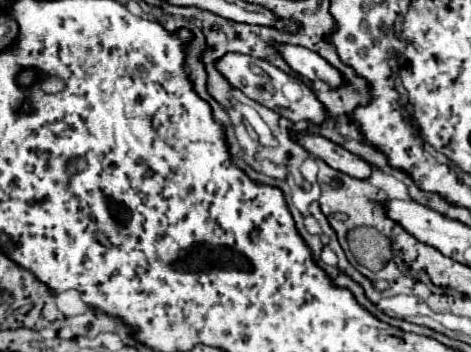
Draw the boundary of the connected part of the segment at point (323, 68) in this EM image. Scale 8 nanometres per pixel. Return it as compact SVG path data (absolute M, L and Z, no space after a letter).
M278 46L282 58L290 64L294 72L298 72L302 78L308 78L312 82L324 80L330 88L342 86L342 74L334 66L330 66L320 54L302 48L302 46Z

